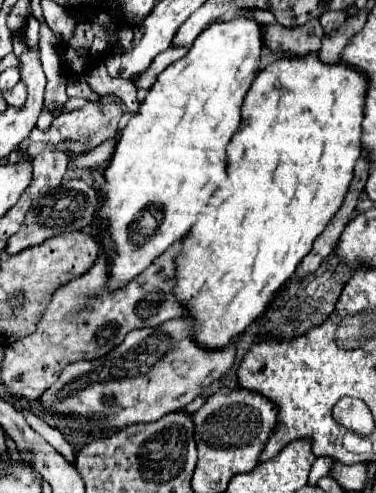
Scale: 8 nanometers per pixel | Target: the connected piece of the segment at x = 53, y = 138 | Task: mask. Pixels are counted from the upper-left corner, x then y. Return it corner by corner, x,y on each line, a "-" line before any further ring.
99,102
99,104
85,104
79,110
73,112
65,112
53,118
51,128
46,132
42,132
35,127
29,136
20,144
19,149
25,148
31,142
69,142
69,152
73,156
85,154
89,150
93,150
95,146
99,146
101,142
115,138
117,134
117,124
121,120
123,112
121,112
121,104
119,102

